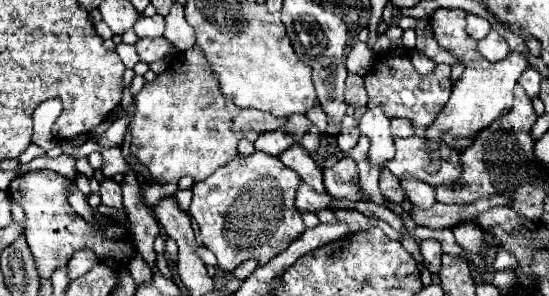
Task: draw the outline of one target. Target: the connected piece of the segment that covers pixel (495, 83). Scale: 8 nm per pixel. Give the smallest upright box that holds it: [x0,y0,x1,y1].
[427,52,529,172]

